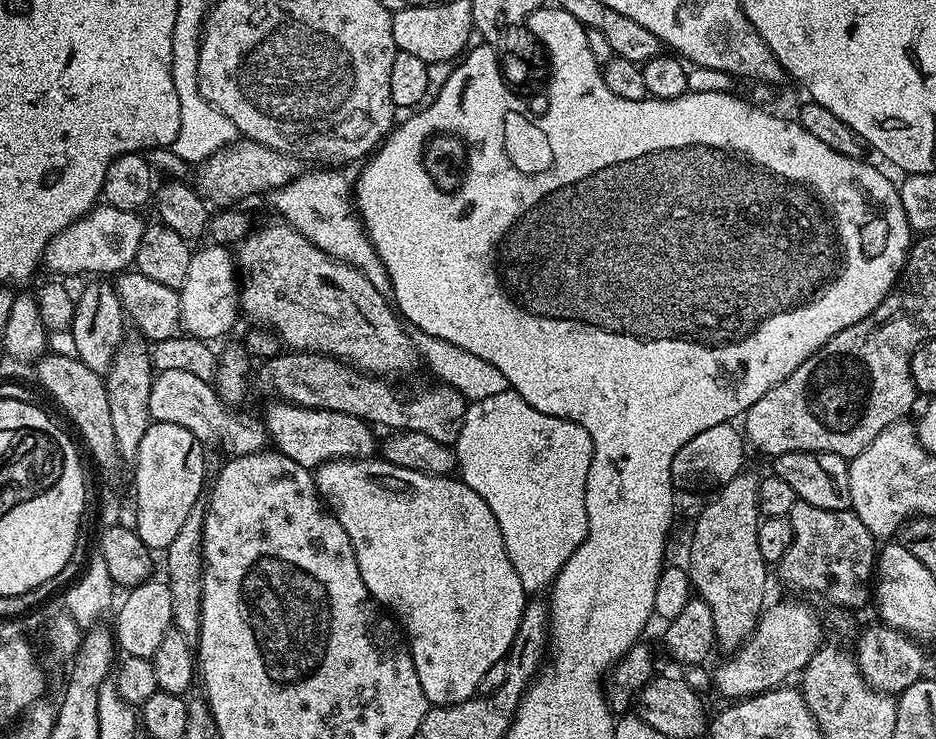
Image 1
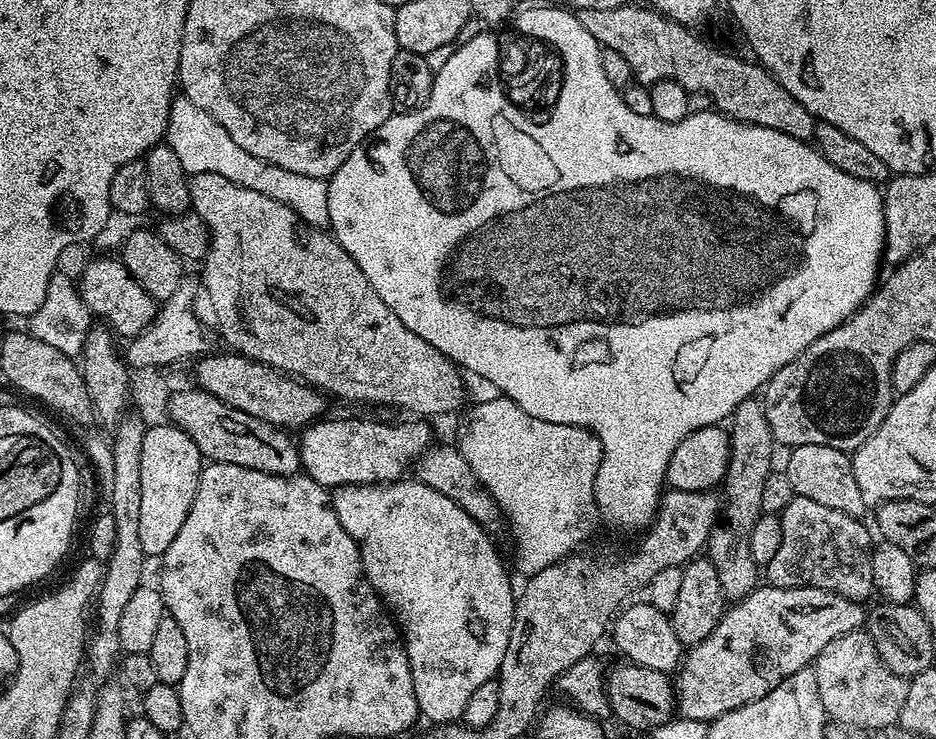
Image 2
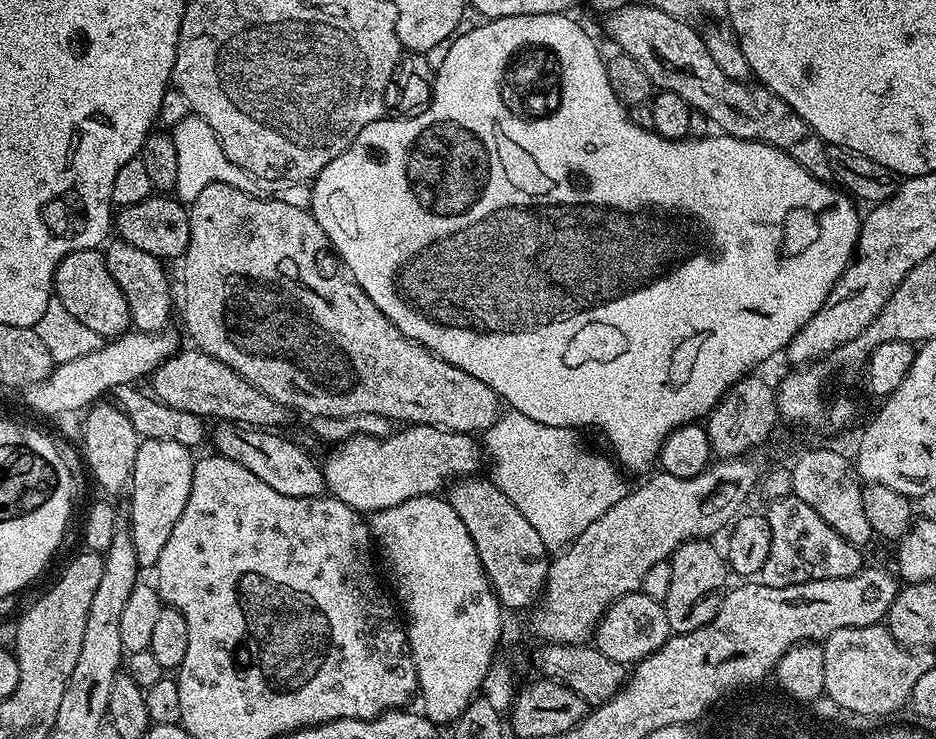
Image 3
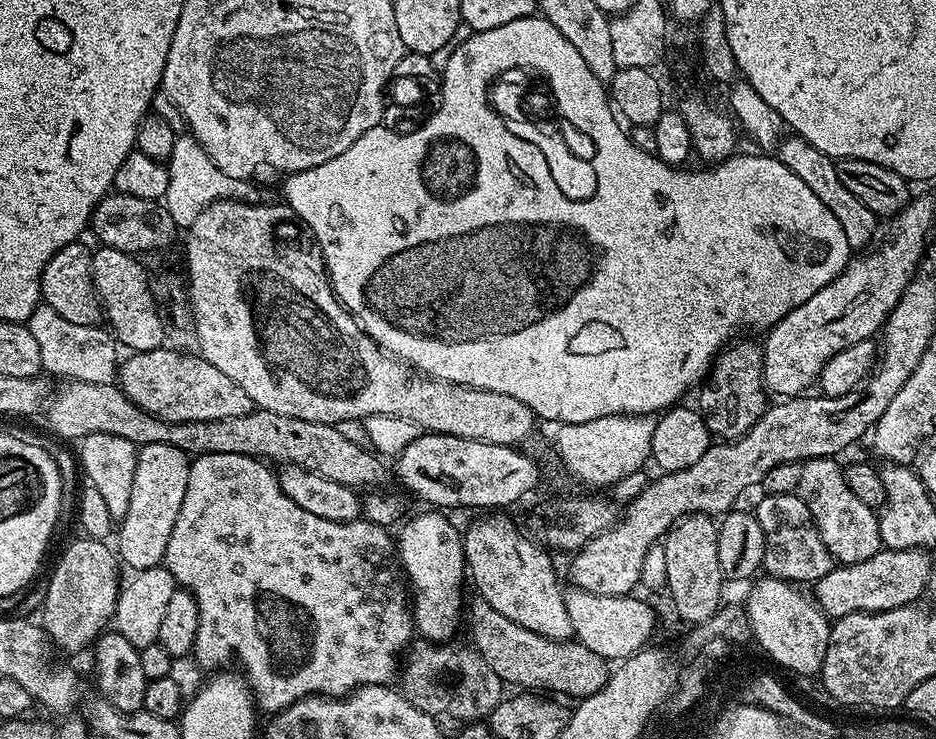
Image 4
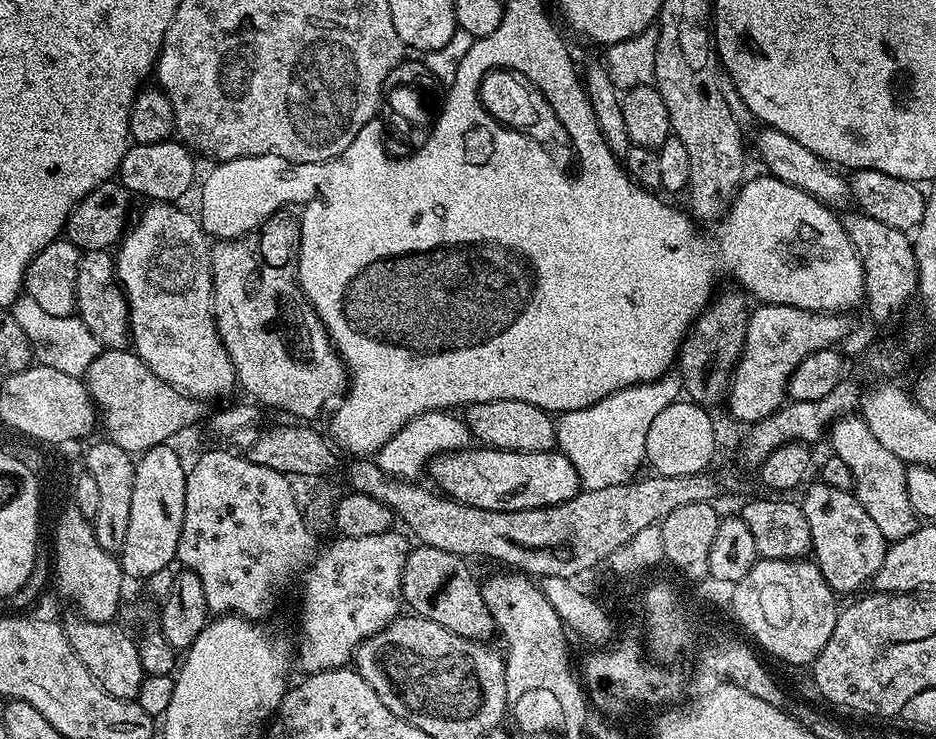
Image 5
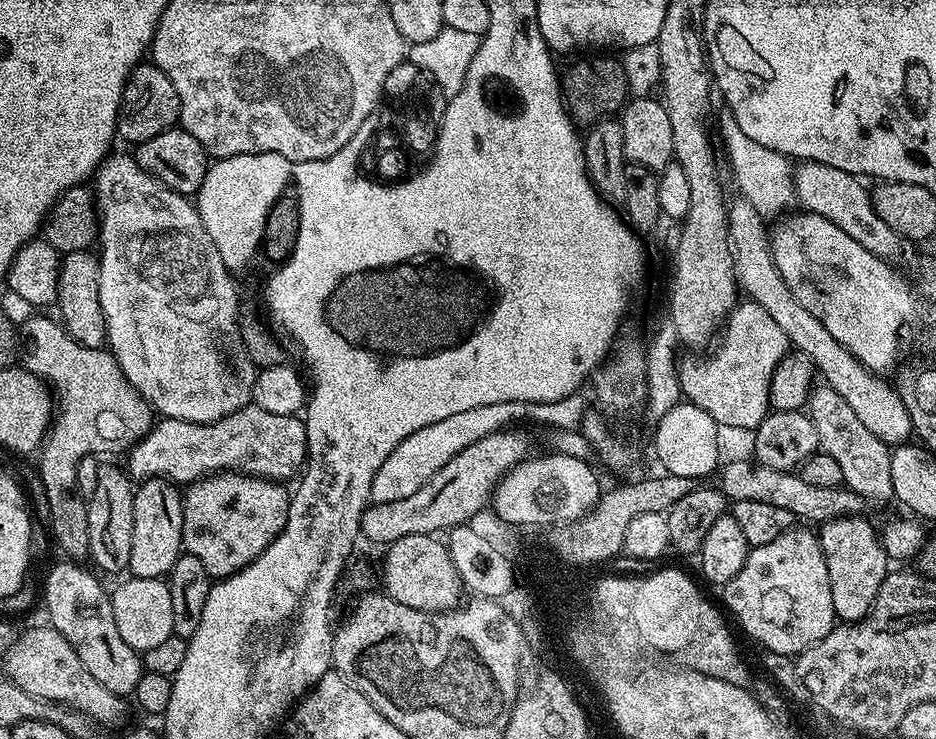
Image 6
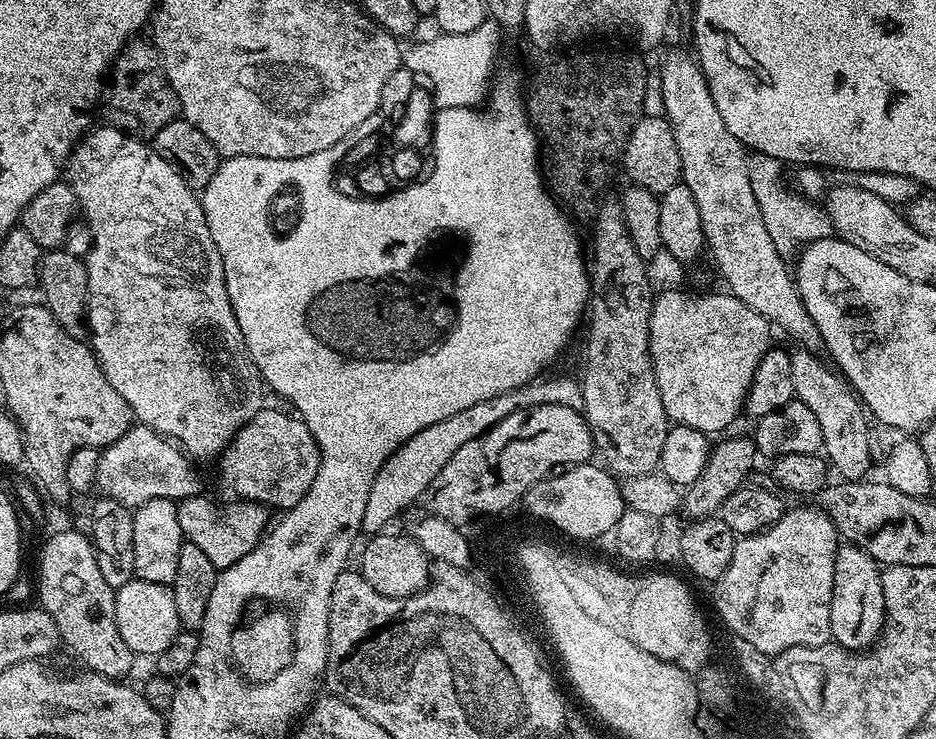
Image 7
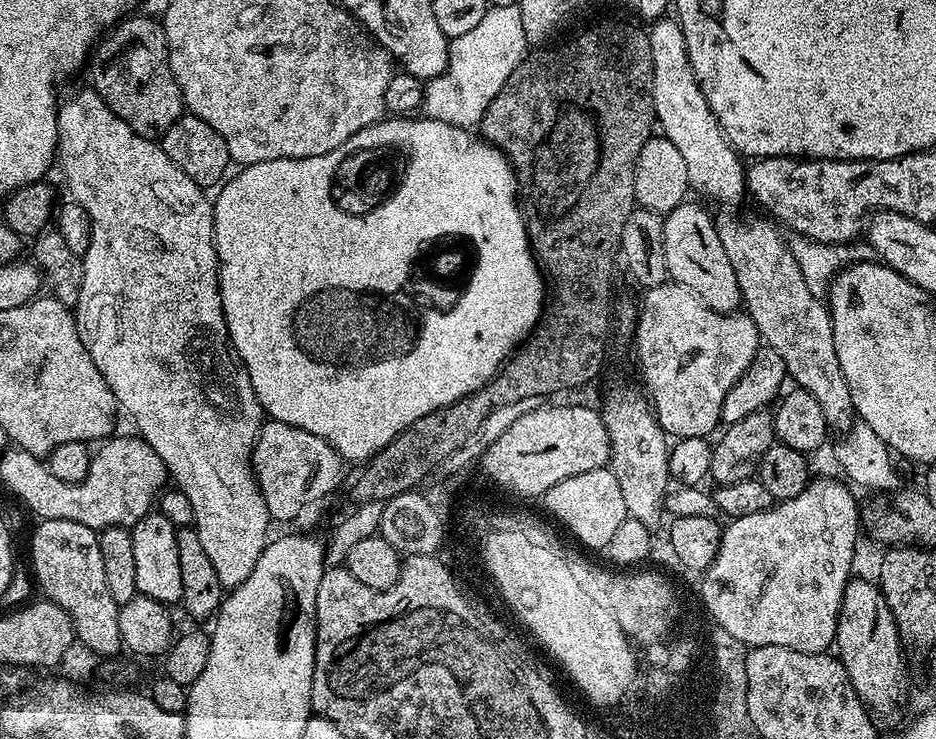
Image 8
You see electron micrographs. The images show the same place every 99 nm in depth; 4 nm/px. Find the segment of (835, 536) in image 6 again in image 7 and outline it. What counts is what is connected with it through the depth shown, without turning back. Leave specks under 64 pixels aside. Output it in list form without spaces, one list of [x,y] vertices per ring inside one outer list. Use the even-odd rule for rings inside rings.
[[[841,543],[834,562],[834,590],[830,602],[830,630],[832,640],[862,652],[872,647],[884,628],[884,595],[882,594],[881,565],[854,544]]]

